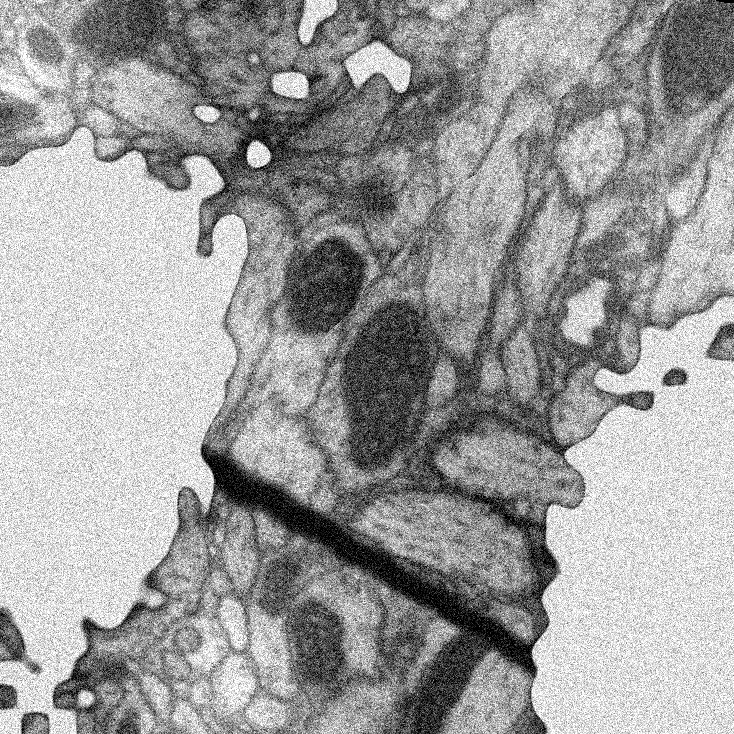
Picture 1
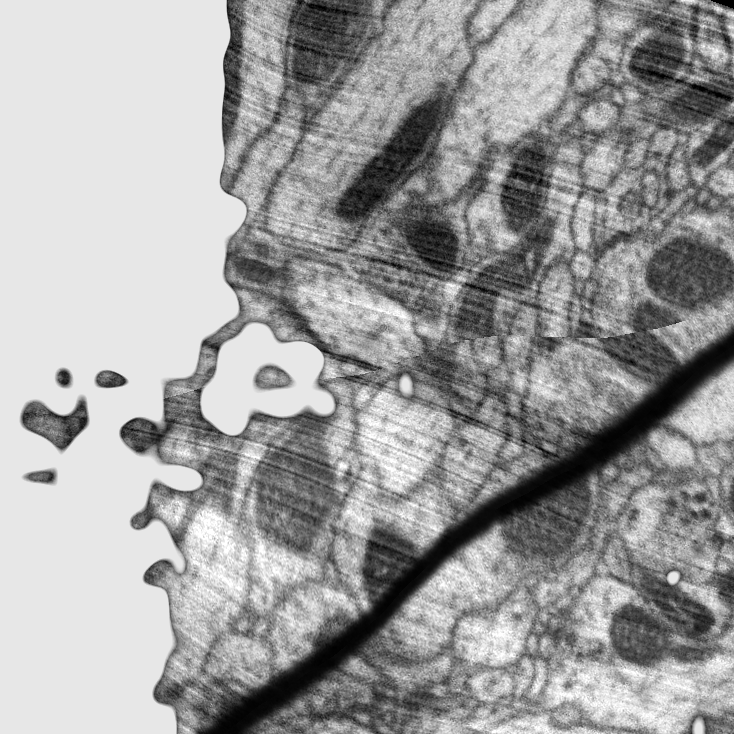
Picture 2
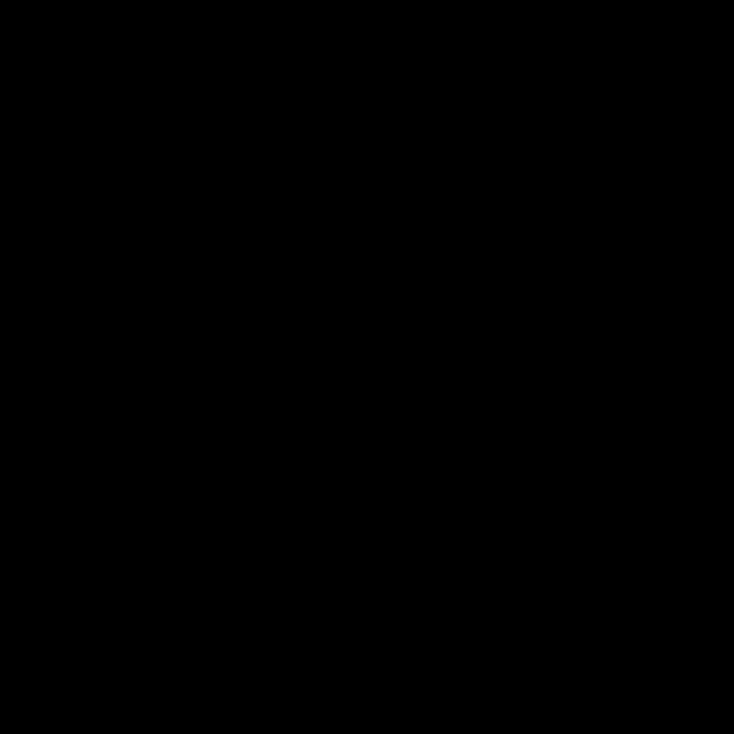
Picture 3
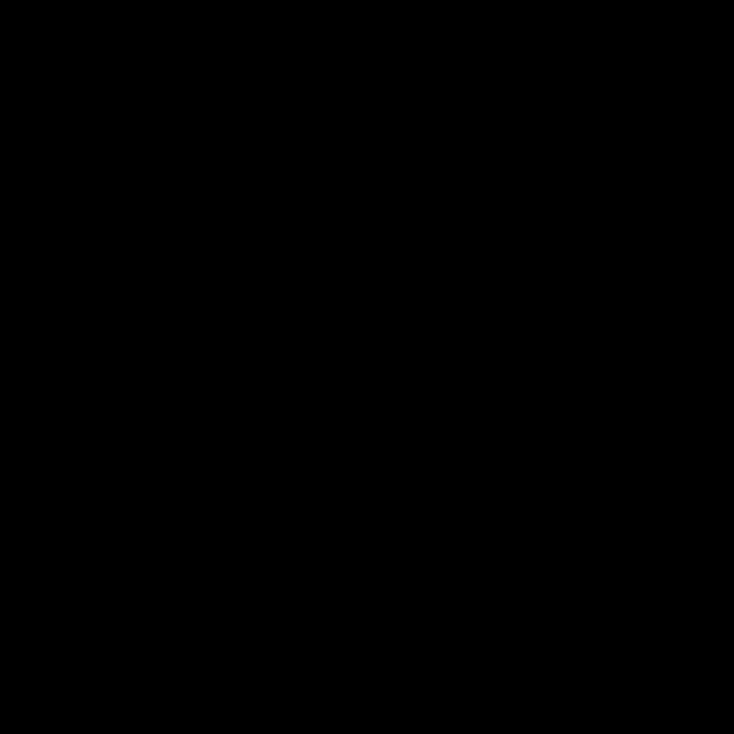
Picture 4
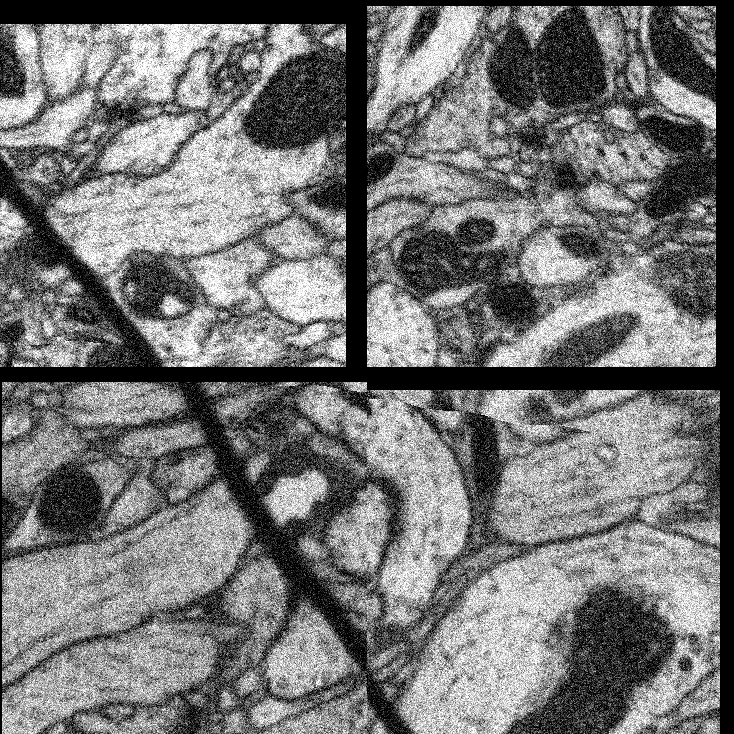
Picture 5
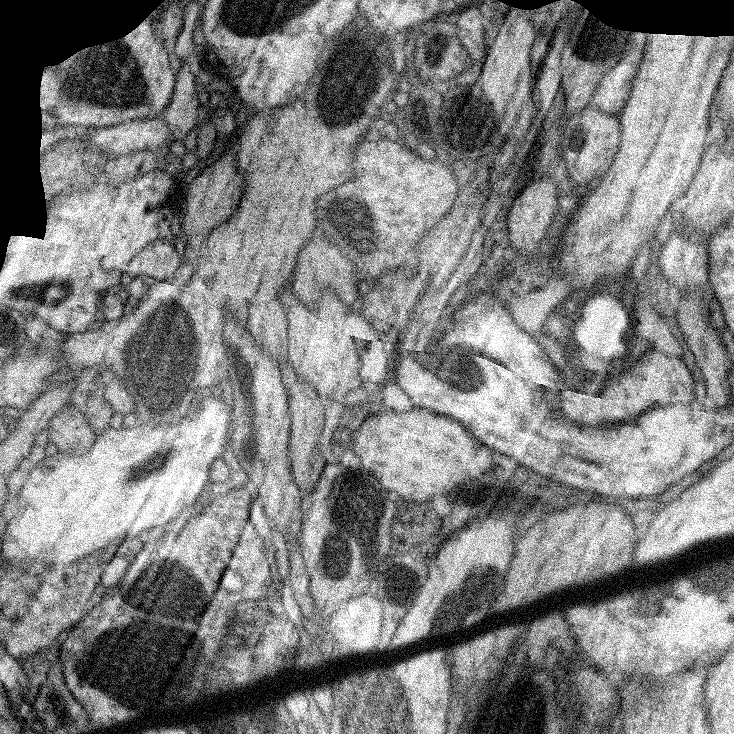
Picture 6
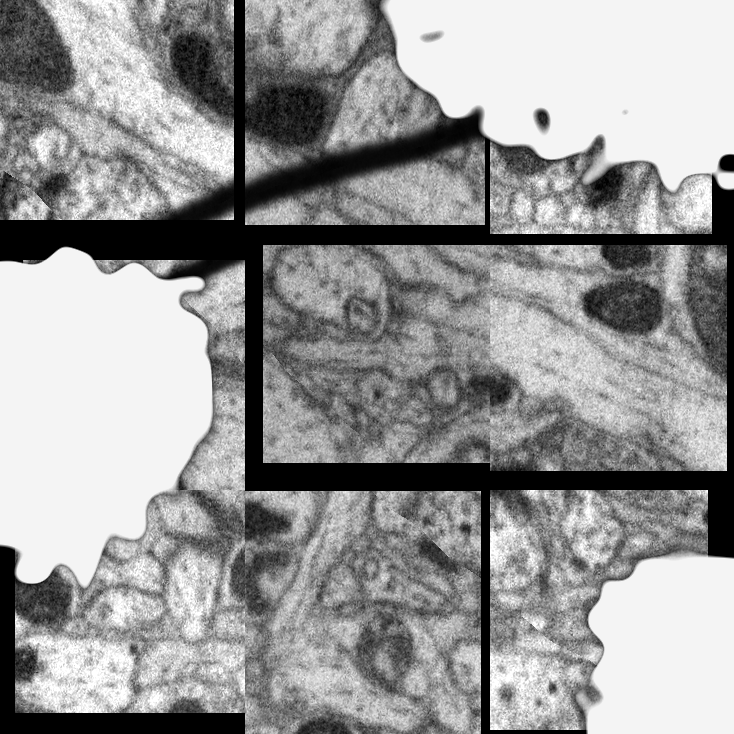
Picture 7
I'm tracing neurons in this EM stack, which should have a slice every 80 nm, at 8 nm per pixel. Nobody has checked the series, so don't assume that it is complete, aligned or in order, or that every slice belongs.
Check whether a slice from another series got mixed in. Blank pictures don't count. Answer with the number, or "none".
7

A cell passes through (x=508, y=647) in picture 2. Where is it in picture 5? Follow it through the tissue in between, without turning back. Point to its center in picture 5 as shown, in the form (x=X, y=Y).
(x=144, y=148)

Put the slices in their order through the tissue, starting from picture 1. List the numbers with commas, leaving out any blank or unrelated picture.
1, 2, 5, 6

